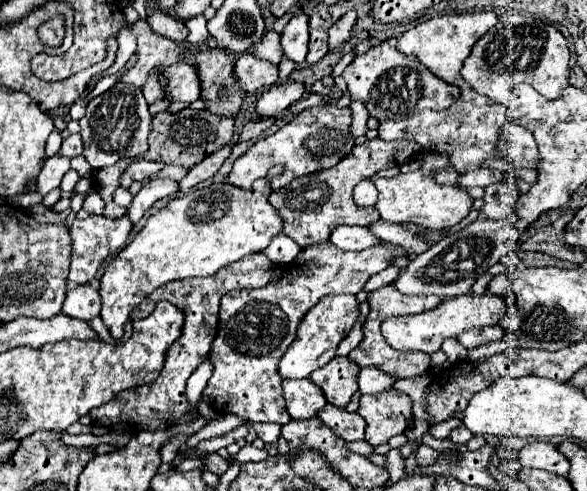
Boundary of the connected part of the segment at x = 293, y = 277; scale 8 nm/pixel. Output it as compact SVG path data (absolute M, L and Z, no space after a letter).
M324 242L304 248L286 268L282 280L258 290L232 290L224 294L218 334L210 350L214 372L202 392L204 400L218 414L234 414L244 422L288 424L292 418L286 414L278 362L284 350L294 342L298 322L302 322L306 310L316 306L326 294L358 294L370 276L386 270L396 256L408 254L402 246L392 246L392 242L378 242L362 252L344 252Z

